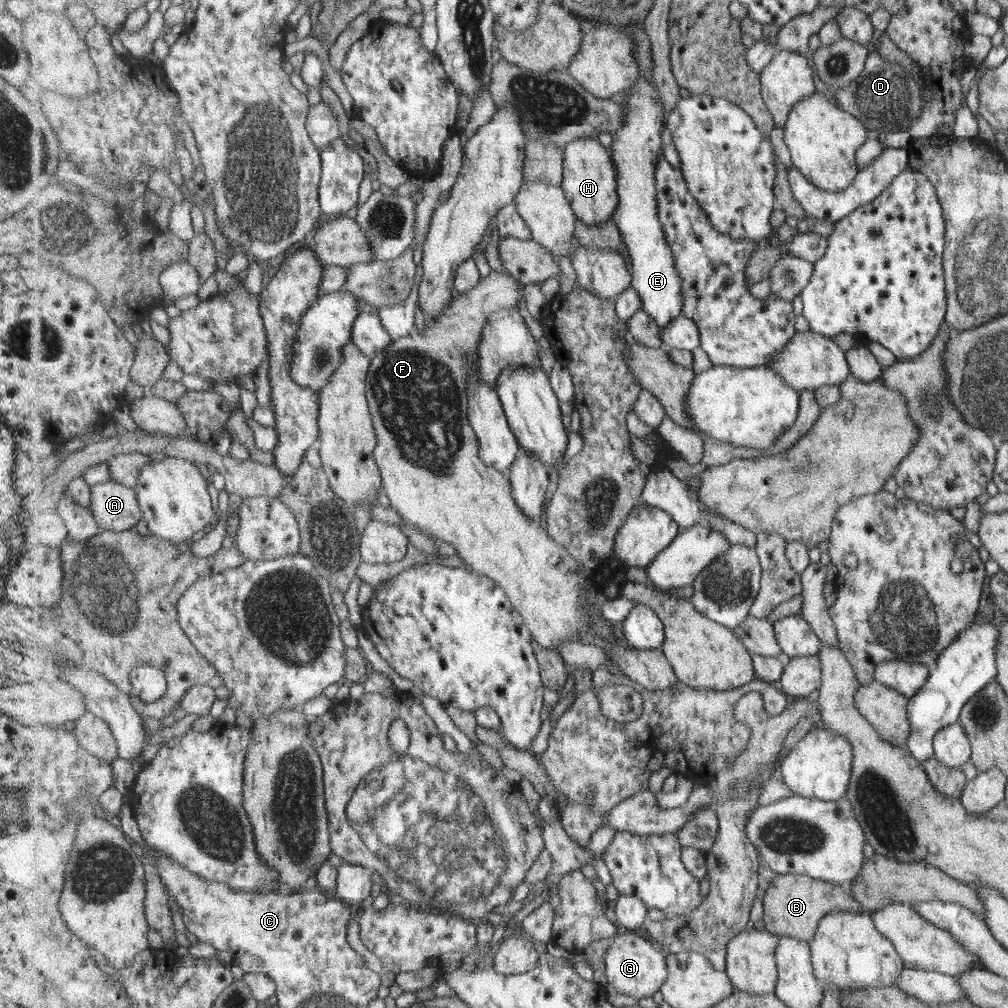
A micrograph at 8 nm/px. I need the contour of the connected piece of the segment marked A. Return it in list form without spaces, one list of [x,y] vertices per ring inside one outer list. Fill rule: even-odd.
[[[110,479],[90,490],[91,510],[100,529],[125,532],[144,518],[134,489]]]

